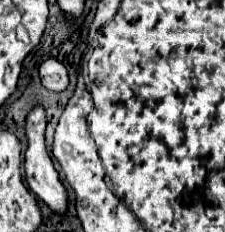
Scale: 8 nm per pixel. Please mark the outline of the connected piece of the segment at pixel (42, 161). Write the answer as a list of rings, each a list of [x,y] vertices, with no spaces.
[[[35,104],[25,120],[25,134],[27,134],[27,152],[25,152],[25,178],[29,188],[53,210],[65,212],[67,210],[67,192],[59,180],[59,174],[53,166],[51,156],[45,148],[45,108]]]

